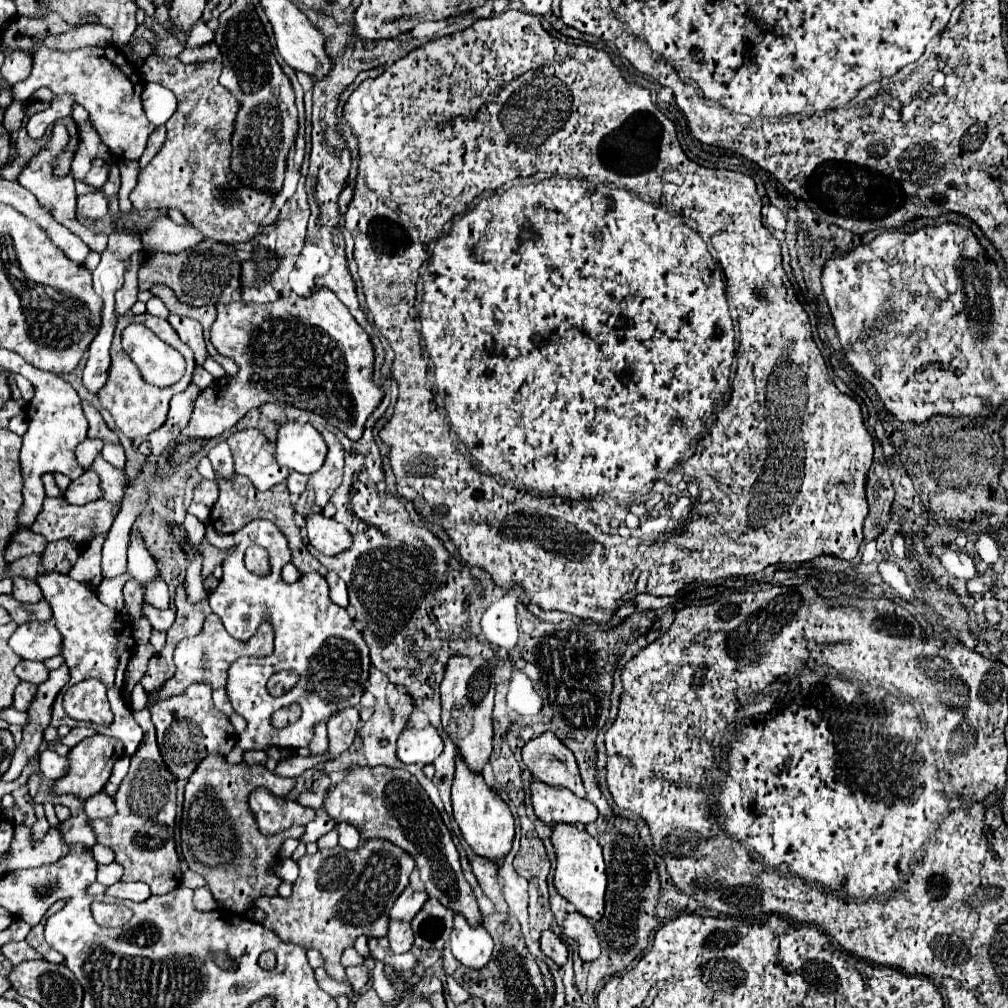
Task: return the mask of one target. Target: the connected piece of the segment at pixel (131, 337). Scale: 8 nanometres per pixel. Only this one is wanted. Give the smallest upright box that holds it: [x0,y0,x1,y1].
[122,324,184,388]

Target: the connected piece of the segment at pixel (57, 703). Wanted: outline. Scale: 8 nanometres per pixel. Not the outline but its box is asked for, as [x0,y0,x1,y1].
[50,692,91,728]

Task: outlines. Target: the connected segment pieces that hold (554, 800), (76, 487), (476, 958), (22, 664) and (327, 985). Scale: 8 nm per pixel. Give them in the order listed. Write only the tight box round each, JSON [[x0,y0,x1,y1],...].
[[530,780,598,826],[62,470,102,504],[448,914,492,970],[14,660,48,684],[316,968,352,998]]

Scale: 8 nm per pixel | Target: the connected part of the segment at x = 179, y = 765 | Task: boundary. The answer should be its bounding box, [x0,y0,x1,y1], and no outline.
[152,684,238,778]

